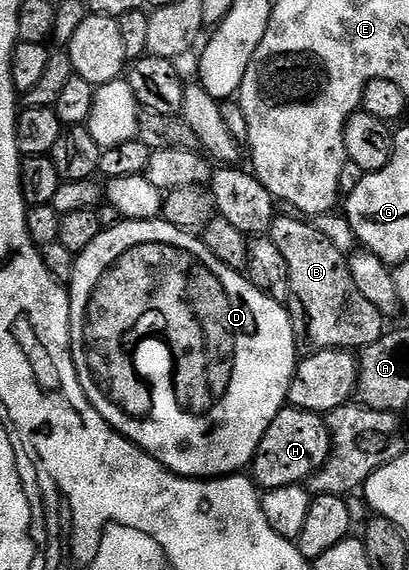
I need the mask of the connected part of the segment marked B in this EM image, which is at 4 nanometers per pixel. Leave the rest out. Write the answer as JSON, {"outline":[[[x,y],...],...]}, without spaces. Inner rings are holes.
{"outline":[[[275,217],[268,237],[280,248],[284,260],[288,260],[288,309],[295,339],[302,344],[307,342],[314,350],[350,350],[380,340],[384,315],[369,300],[364,300],[360,288],[356,288],[347,255],[328,236],[316,232],[313,221],[293,217]]]}

